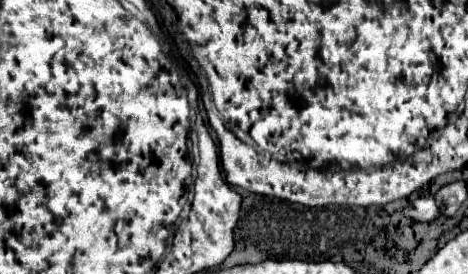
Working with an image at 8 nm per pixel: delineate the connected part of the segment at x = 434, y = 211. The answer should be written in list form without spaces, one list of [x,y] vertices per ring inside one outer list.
[[[418,197],[408,209],[402,209],[402,215],[412,221],[432,221],[438,217],[438,205],[432,197]]]

